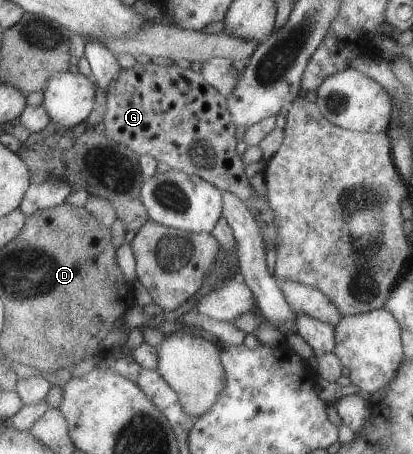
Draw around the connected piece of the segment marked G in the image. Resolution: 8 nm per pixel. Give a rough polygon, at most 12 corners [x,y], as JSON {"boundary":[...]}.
{"boundary":[[176,63],[121,69],[111,141],[275,215],[249,185],[226,97]]}

